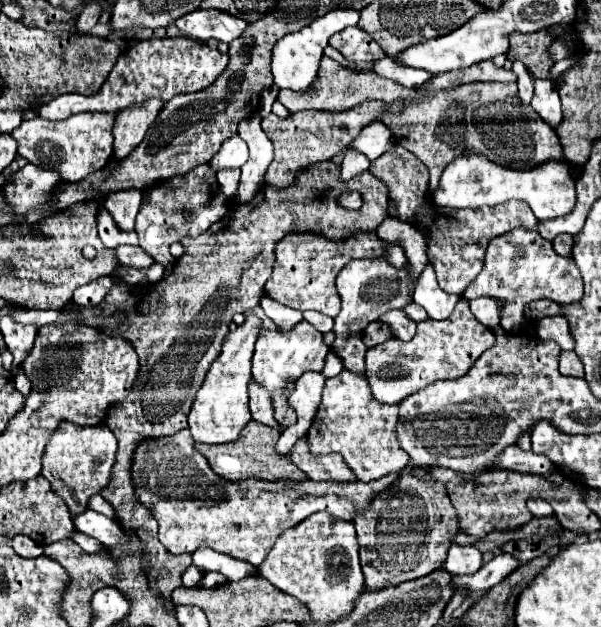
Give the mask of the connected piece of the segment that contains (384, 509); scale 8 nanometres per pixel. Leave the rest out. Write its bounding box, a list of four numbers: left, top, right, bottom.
[353,474,459,592]

